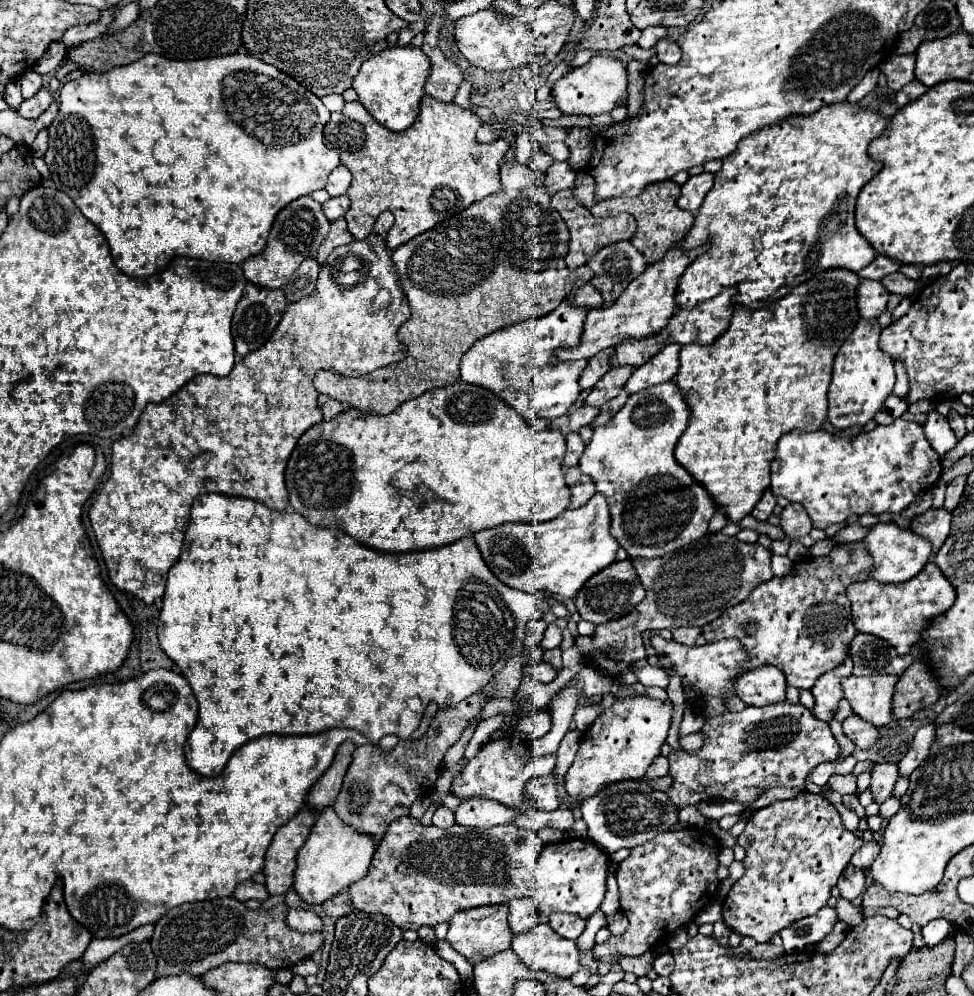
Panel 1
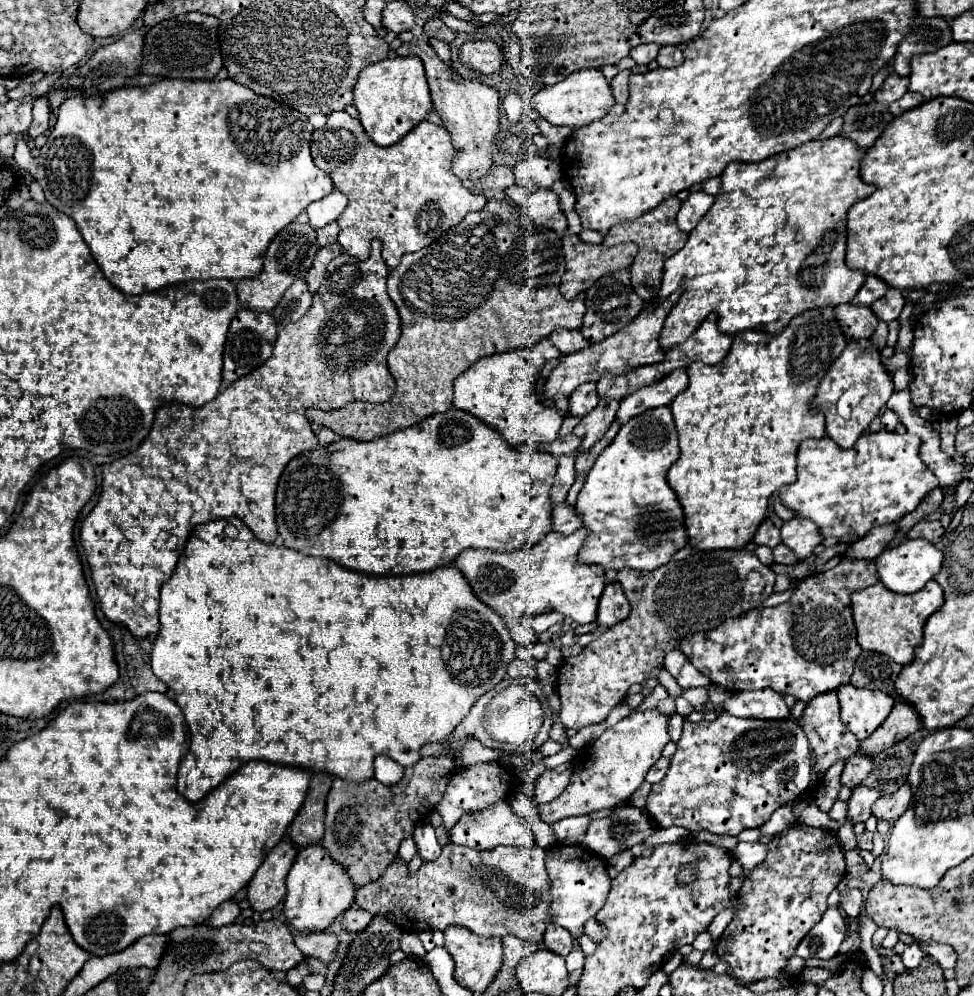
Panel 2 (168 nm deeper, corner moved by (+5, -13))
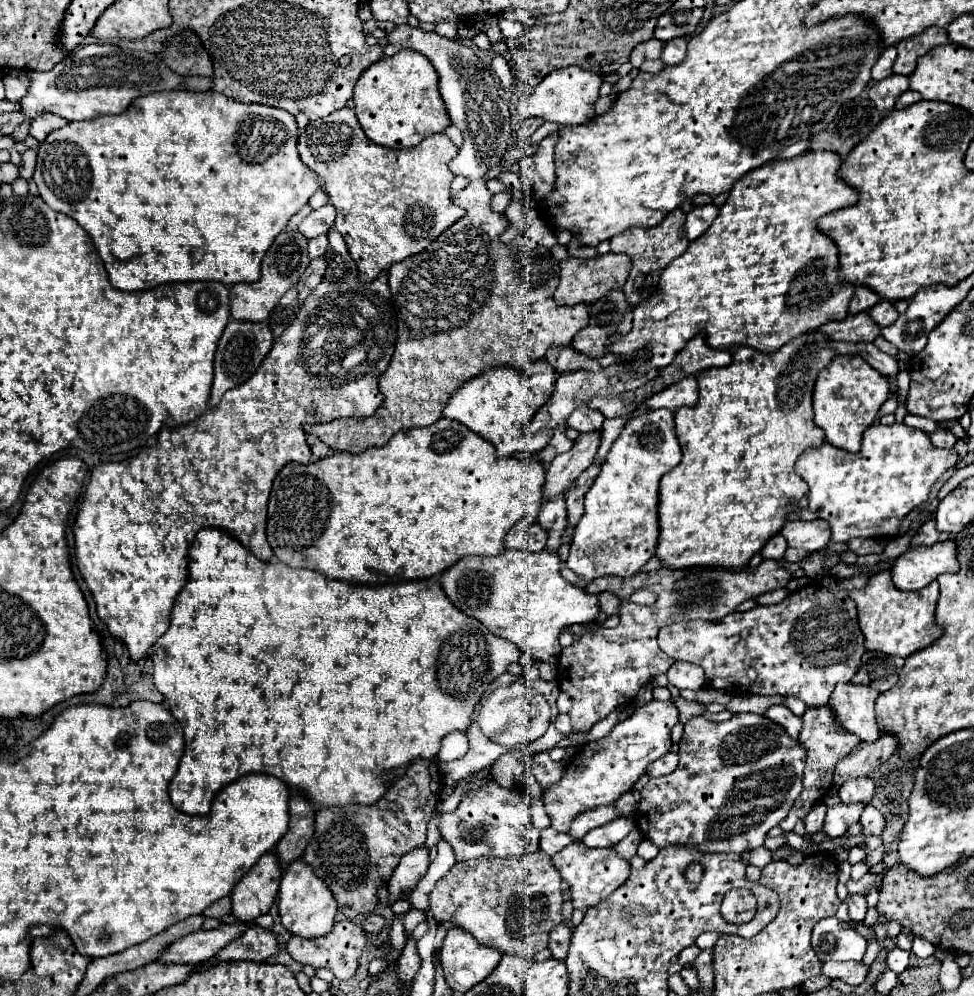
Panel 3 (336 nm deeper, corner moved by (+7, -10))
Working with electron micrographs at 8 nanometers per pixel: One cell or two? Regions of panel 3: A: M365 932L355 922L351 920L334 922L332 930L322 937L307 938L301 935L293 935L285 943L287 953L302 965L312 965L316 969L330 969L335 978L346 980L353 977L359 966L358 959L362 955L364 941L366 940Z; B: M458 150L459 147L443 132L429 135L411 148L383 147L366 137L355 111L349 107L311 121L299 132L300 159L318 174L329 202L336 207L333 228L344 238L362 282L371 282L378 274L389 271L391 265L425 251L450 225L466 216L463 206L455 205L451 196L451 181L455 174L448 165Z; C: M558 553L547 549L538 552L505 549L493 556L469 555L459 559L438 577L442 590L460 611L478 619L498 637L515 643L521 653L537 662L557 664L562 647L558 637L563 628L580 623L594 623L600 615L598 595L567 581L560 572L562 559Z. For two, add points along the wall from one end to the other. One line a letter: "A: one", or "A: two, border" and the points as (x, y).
A: one
B: one
C: one

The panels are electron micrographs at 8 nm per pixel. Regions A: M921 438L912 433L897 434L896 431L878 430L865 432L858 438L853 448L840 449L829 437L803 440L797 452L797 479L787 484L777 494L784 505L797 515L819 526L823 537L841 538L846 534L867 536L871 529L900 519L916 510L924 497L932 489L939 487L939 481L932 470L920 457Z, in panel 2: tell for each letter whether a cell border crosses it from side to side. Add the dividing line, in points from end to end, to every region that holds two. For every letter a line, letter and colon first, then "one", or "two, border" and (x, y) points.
A: one

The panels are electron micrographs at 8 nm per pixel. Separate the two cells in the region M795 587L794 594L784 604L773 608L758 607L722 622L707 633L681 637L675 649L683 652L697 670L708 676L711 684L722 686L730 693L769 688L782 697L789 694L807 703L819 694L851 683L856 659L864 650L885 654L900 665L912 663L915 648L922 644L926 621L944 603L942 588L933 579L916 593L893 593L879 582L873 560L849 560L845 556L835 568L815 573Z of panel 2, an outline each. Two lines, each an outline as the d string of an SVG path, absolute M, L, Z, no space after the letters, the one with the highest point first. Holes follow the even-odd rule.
M843 557L835 568L815 573L795 586L790 600L776 607L758 607L737 618L722 622L714 630L681 637L675 649L683 652L697 670L708 676L711 684L722 686L730 693L769 688L778 694L789 694L801 702L839 686L851 683L856 659L862 648L857 642L857 630L851 610L851 595L878 583L879 577L873 560L849 560Z
M933 579L926 583L923 590L906 595L888 591L886 586L878 581L851 595L857 642L862 651L885 654L900 665L910 664L915 658L915 648L922 644L926 621L943 603L942 588Z

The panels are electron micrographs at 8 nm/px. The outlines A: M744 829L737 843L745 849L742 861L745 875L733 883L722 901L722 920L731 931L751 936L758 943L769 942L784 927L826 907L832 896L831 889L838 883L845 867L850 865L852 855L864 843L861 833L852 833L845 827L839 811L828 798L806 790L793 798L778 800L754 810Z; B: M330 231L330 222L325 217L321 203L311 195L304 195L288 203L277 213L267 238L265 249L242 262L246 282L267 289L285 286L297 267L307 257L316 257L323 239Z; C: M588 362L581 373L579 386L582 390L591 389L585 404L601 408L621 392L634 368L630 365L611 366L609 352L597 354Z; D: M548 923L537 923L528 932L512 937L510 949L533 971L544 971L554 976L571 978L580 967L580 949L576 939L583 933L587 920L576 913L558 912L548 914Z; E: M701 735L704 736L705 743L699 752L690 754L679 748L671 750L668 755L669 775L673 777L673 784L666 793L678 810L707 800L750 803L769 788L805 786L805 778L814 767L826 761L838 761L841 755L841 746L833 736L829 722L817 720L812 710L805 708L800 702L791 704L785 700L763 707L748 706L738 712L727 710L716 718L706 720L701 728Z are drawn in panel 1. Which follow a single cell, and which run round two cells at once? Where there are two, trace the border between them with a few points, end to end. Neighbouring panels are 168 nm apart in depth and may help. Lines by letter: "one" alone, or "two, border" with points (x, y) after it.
A: one
B: one
C: two, border (611, 366), (600, 378), (590, 388)
D: two, border (548, 923), (564, 938), (575, 941)
E: one

